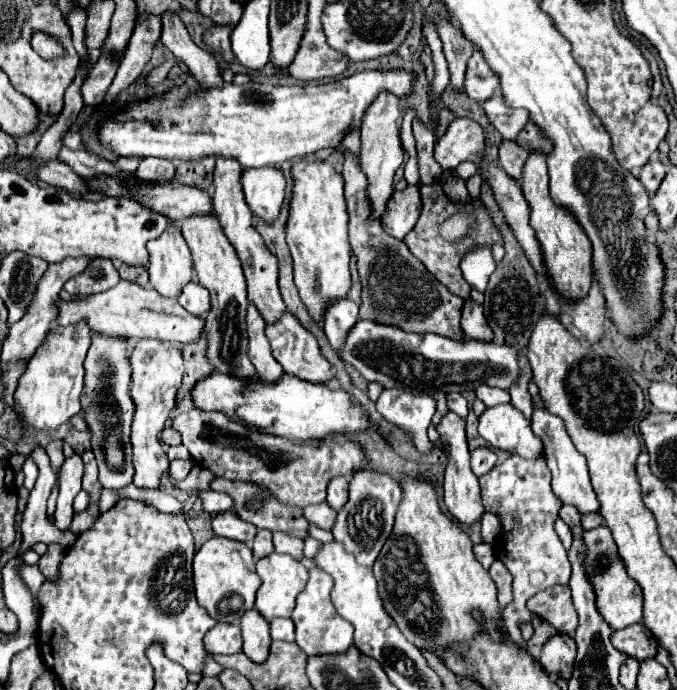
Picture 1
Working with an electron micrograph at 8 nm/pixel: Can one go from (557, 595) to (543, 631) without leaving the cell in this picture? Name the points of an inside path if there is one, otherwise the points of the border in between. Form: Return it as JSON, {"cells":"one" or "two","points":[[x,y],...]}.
{"cells":"two","points":[[530,615],[534,614],[536,616],[540,616],[542,620],[548,622],[548,624],[558,629],[561,633]]}

